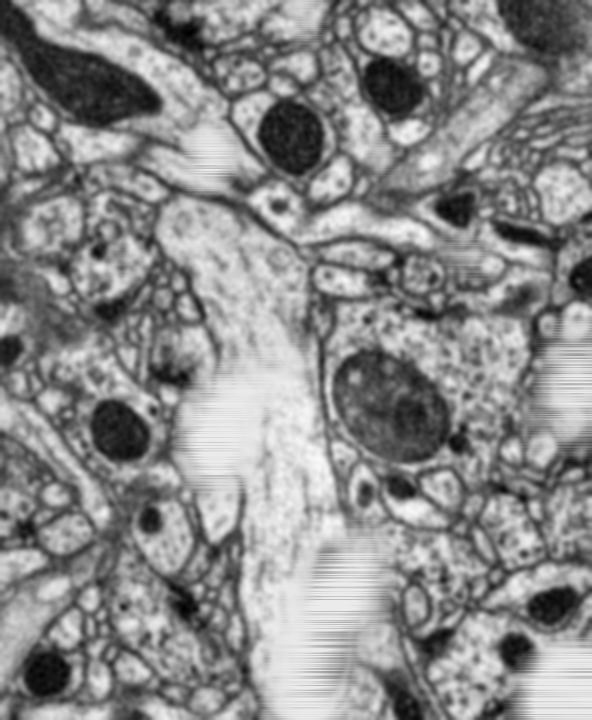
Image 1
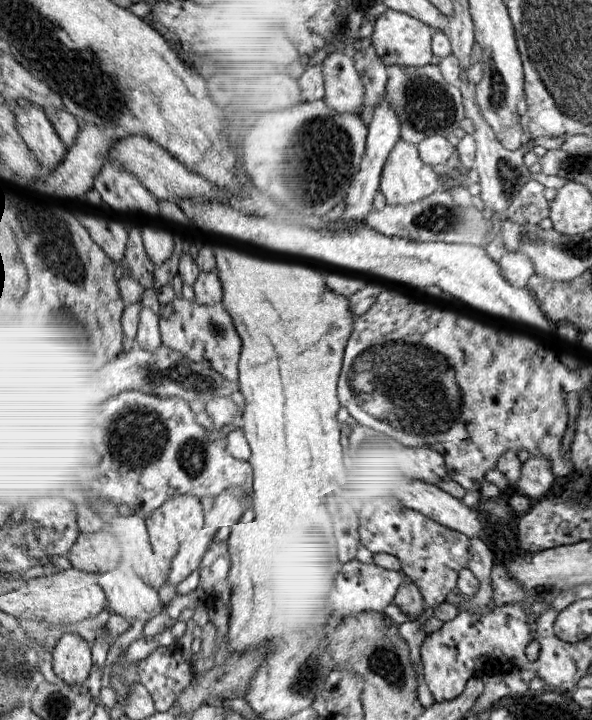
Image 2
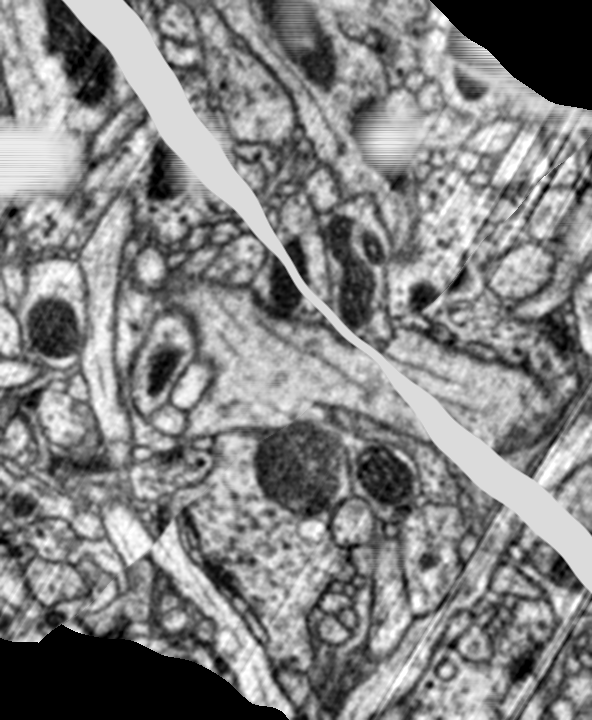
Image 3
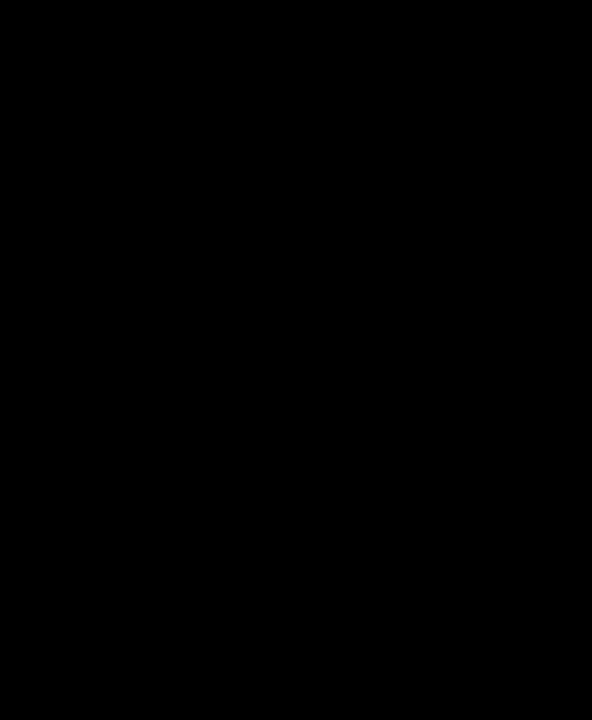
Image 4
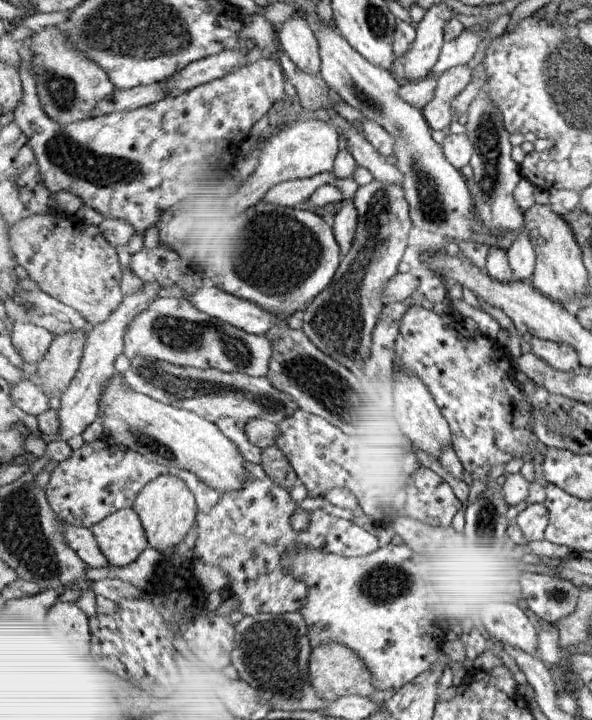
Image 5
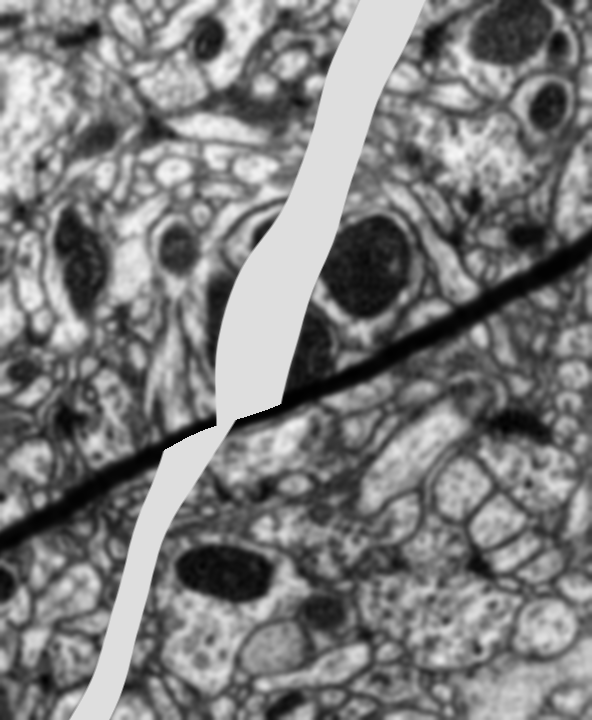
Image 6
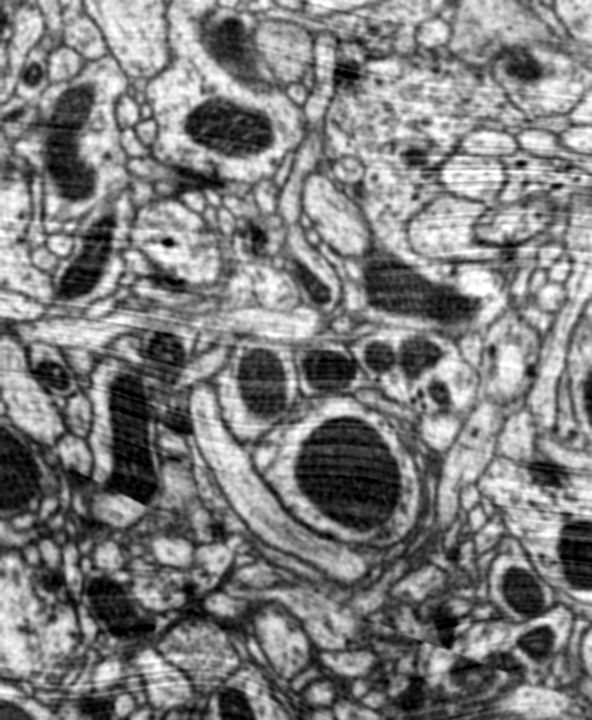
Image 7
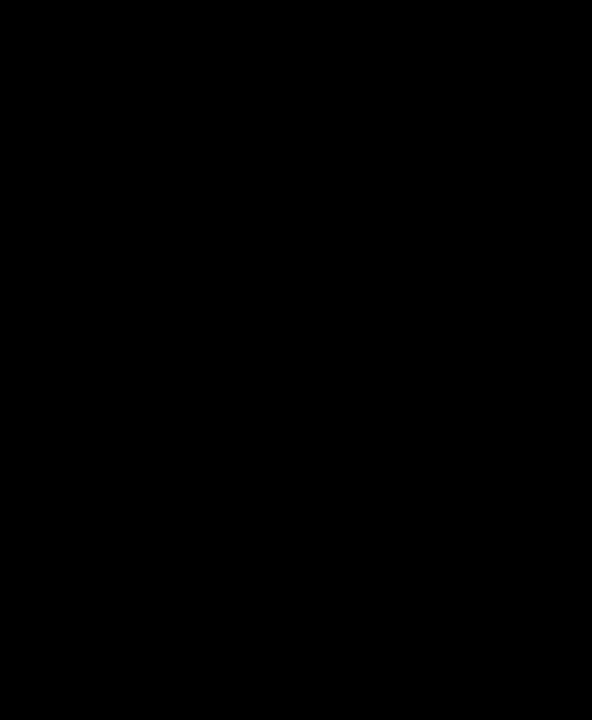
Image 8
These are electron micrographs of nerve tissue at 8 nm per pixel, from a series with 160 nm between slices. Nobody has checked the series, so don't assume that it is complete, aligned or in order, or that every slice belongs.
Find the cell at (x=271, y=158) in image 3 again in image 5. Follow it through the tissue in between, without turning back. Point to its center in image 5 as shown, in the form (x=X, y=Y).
(x=138, y=163)

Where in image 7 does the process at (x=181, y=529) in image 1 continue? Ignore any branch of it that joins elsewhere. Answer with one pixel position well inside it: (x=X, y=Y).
(x=441, y=229)

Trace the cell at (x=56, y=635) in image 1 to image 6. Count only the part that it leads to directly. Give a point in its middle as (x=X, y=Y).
(x=546, y=625)

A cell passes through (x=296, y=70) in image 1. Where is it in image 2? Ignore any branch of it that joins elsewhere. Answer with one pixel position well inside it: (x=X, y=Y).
(x=342, y=87)

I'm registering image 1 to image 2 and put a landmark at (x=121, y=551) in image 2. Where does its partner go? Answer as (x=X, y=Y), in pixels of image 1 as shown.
(x=105, y=538)

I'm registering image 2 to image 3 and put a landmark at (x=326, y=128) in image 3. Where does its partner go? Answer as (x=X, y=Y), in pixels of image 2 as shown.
(x=105, y=289)

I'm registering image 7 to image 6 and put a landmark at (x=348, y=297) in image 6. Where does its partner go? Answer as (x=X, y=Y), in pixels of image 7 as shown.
(x=322, y=447)

